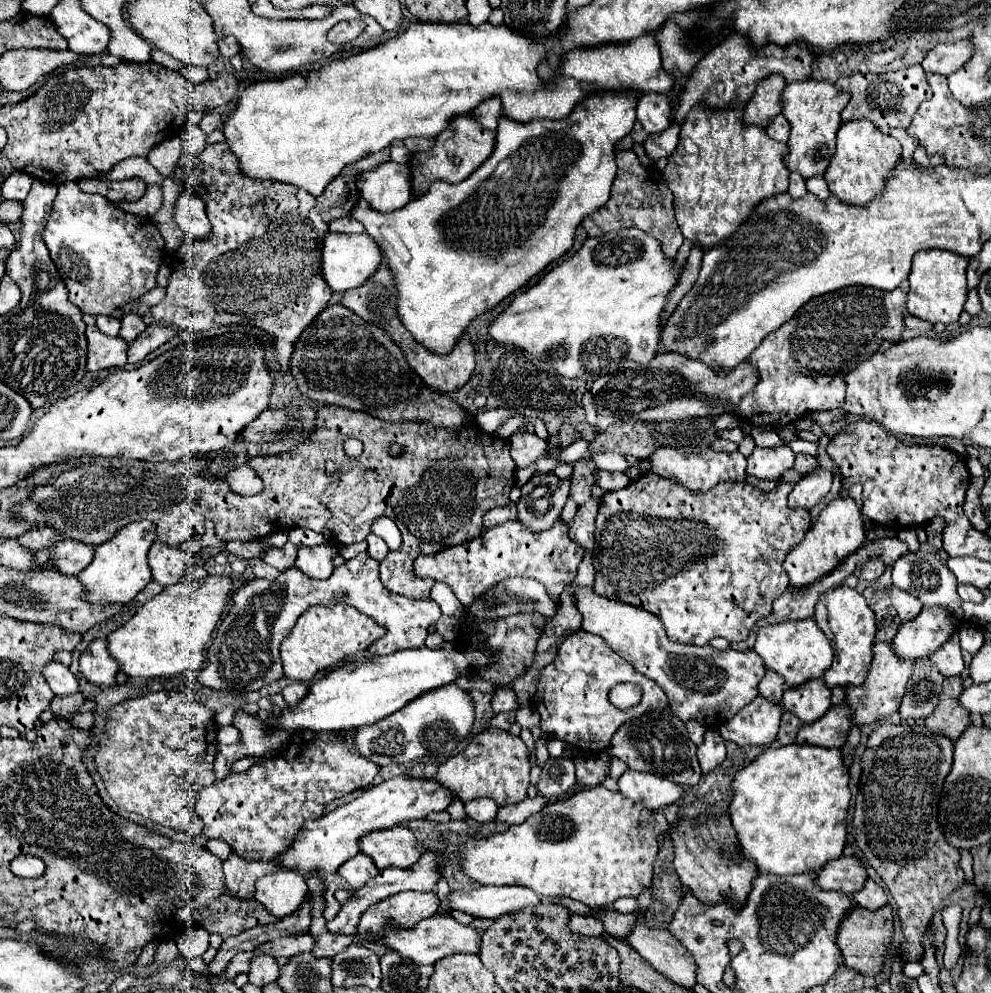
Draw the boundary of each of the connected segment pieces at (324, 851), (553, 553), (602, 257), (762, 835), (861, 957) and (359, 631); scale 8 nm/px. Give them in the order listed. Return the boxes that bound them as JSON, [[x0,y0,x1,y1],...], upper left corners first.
[[275,775,455,877],[415,519,585,607],[489,227,681,383],[731,745,851,875],[837,907,893,977],[281,605,385,681]]

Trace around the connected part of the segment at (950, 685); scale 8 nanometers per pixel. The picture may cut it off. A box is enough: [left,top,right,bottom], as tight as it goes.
[925,677,971,741]

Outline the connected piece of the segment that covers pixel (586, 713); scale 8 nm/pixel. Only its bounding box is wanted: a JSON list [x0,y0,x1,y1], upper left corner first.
[533,631,667,753]

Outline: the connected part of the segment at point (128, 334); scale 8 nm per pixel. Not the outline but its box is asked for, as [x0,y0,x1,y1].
[121,315,147,343]

